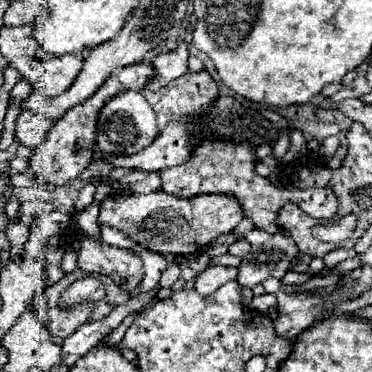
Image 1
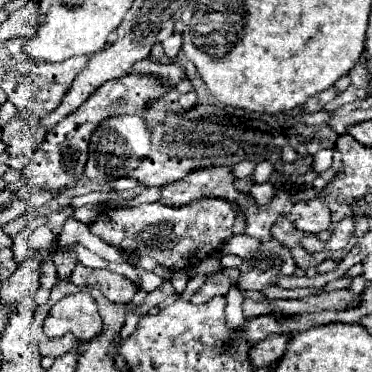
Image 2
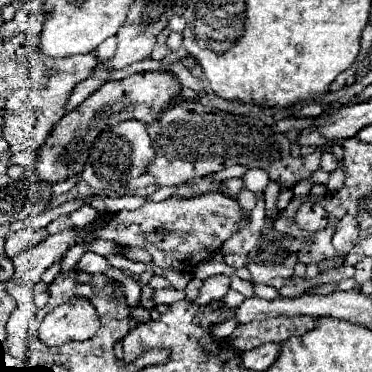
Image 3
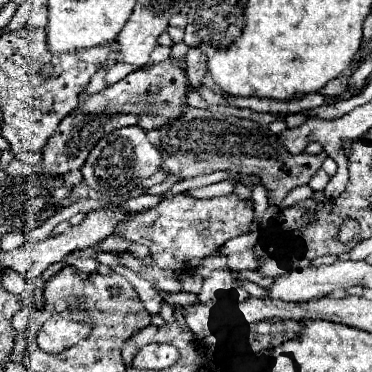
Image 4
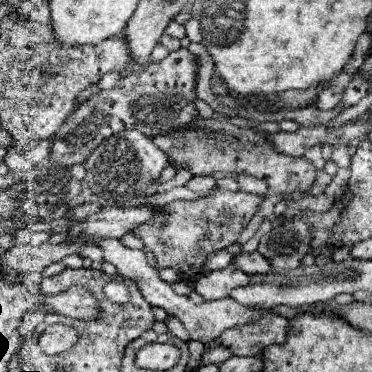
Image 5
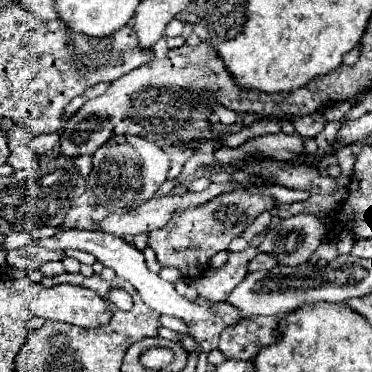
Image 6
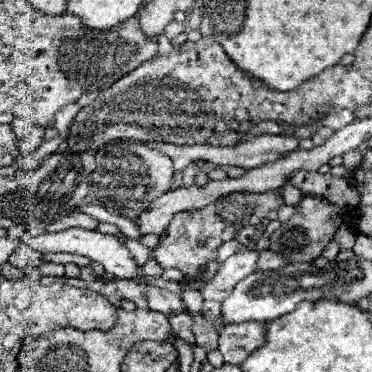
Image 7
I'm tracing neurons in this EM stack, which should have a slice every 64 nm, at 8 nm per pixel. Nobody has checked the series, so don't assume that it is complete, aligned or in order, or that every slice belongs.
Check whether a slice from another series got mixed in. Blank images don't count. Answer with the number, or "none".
none

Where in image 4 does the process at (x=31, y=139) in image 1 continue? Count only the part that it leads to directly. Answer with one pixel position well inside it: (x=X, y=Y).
(x=16, y=71)

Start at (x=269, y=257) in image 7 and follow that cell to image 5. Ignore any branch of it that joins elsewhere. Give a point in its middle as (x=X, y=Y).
(x=250, y=263)

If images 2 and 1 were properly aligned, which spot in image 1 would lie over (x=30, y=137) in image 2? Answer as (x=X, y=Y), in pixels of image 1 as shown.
(x=42, y=121)

